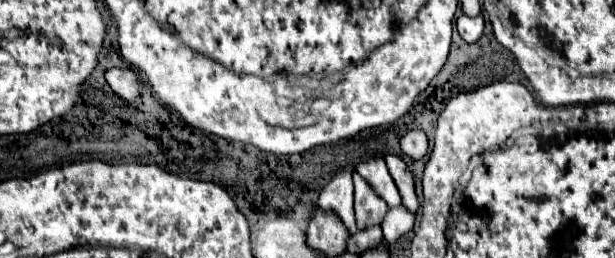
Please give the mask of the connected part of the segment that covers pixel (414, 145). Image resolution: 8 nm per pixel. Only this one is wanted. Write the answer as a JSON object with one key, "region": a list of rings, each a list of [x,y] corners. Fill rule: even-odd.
{"region":[[[410,130],[400,138],[400,148],[406,156],[410,156],[414,160],[420,160],[428,152],[428,138],[422,130]]]}

